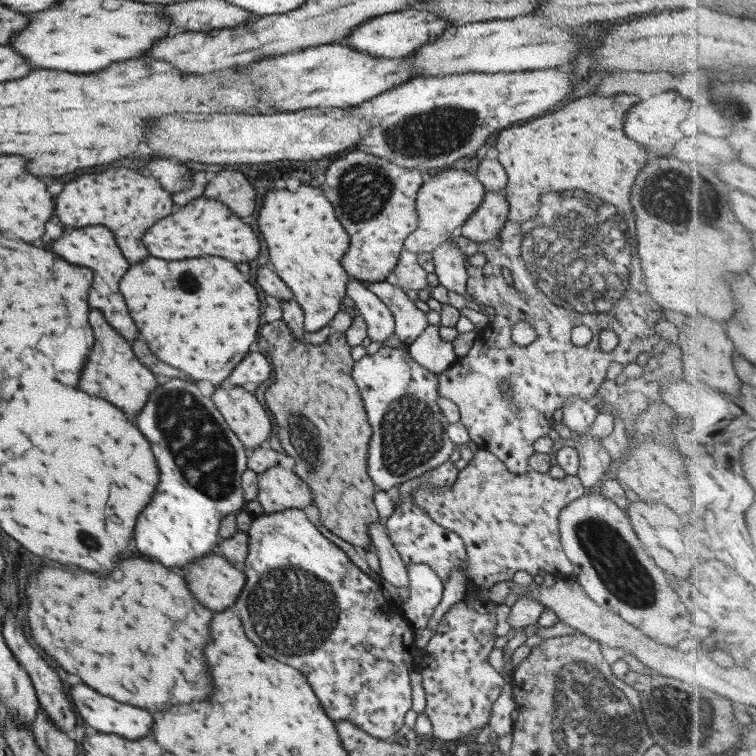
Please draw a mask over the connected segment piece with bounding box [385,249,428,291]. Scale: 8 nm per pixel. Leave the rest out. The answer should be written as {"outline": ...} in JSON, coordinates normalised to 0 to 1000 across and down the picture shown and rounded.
{"outline":[[[532,329],[525,351],[509,370],[537,384],[554,385],[566,378],[563,362],[565,360],[552,345],[552,336]]]}

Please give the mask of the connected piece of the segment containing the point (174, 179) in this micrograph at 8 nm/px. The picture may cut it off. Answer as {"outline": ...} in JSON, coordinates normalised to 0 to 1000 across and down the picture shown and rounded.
{"outline":[[[198,209],[190,214],[198,230],[212,241],[212,246],[225,255],[242,251],[243,237],[254,234],[254,225],[249,225],[243,217],[233,217],[230,209]]]}

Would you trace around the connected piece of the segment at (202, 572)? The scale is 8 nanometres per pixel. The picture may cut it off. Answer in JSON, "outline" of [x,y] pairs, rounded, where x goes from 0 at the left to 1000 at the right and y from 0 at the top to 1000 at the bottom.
{"outline":[[[288,731],[271,733],[247,747],[239,751],[243,757],[243,766],[257,791],[265,799],[270,799],[278,807],[288,807],[288,810],[307,804],[325,770],[323,757],[313,754],[307,749],[307,745],[302,743],[295,735],[288,734]]]}

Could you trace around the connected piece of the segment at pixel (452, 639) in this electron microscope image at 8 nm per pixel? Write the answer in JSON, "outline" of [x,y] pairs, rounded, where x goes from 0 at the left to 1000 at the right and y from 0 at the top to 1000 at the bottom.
{"outline":[[[623,767],[618,772],[616,790],[598,800],[586,813],[577,837],[558,860],[553,880],[565,926],[560,942],[570,952],[573,972],[593,981],[618,975],[644,958],[653,927],[668,903],[646,874],[659,844],[652,808],[659,799],[639,790],[646,776]]]}

